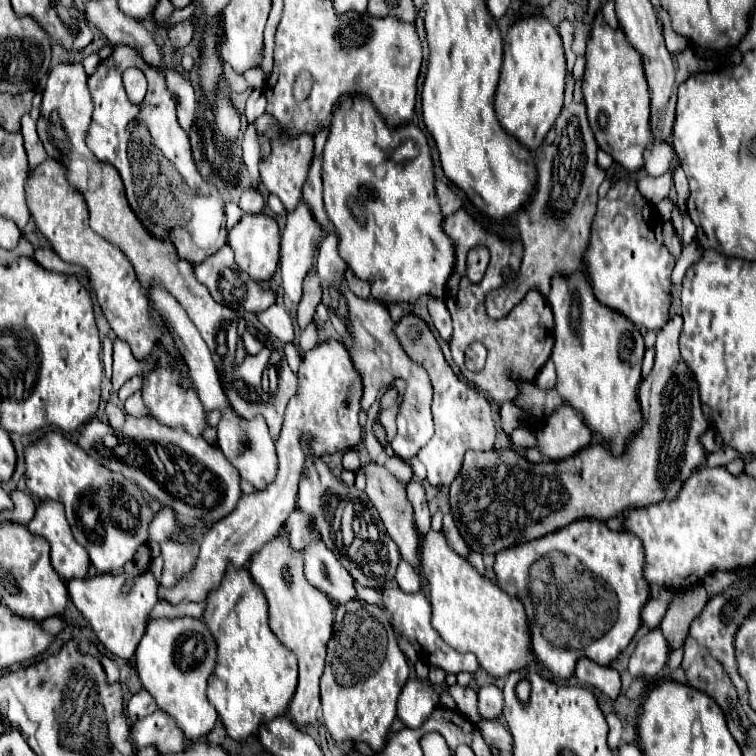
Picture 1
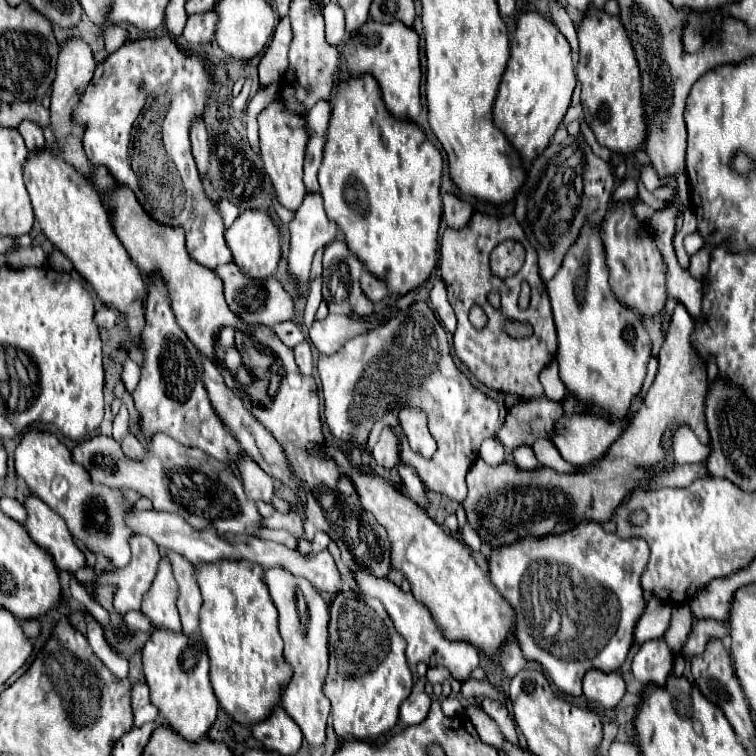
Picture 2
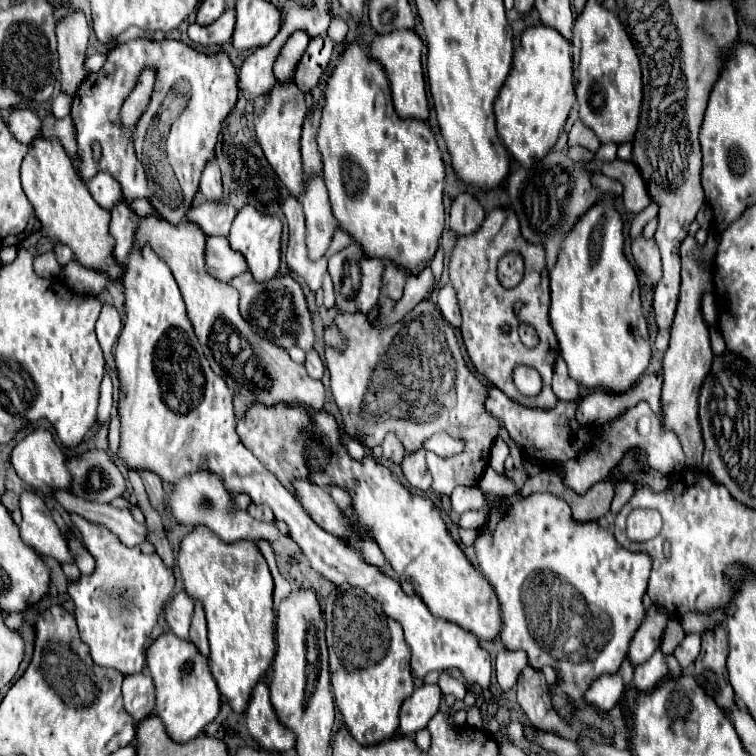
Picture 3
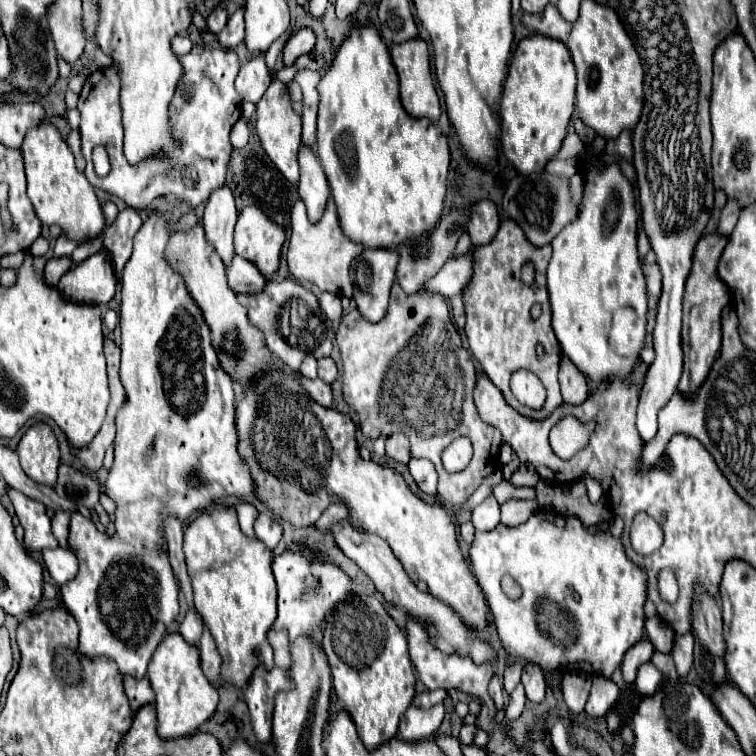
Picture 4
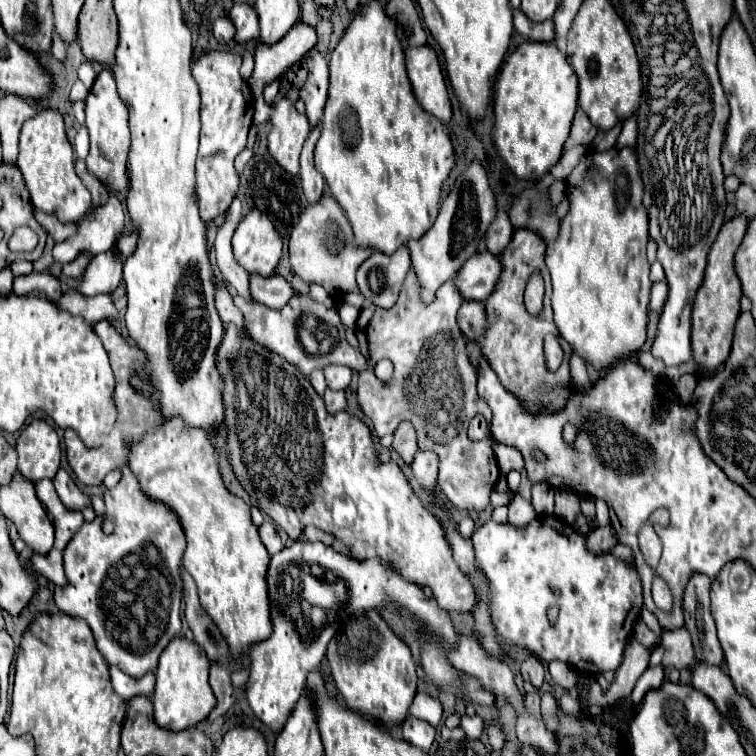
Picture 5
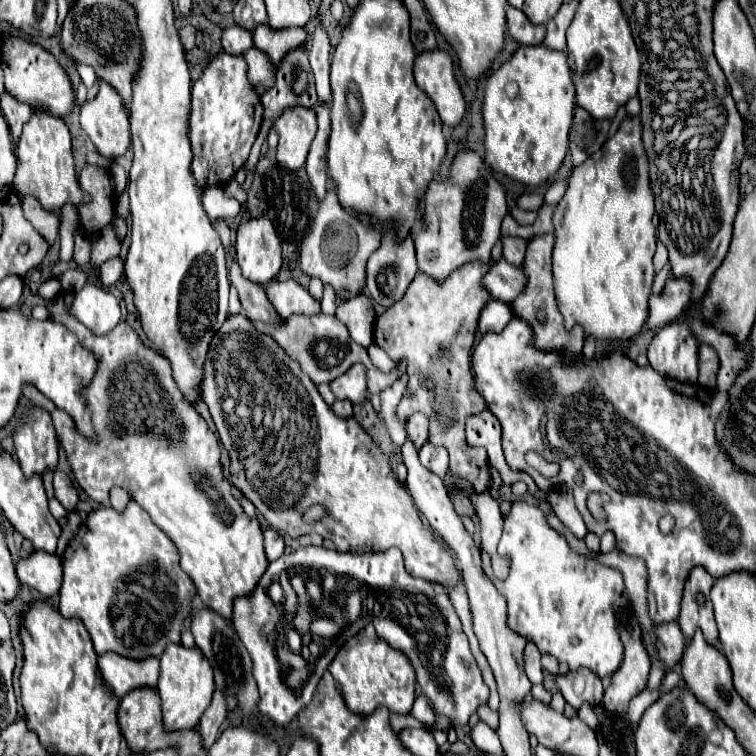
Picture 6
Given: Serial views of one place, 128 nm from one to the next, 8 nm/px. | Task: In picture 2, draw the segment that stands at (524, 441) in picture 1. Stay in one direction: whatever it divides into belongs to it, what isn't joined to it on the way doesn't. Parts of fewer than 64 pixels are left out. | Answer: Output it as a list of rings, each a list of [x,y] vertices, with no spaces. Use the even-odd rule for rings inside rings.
[[[538,438],[532,442],[532,450],[536,454],[536,458],[540,460],[540,464],[548,466],[548,468],[556,468],[558,472],[570,472],[574,470],[562,456],[558,456],[550,444],[548,438]]]

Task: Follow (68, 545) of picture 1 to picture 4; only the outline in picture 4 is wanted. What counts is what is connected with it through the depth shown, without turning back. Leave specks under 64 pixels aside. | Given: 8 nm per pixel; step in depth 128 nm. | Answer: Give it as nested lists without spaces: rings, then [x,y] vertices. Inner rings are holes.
[[[10,490],[8,494],[16,508],[16,516],[18,516],[20,524],[24,526],[24,546],[28,550],[56,548],[58,540],[52,534],[50,518],[46,516],[44,504],[40,504],[38,500],[32,500],[16,490]]]

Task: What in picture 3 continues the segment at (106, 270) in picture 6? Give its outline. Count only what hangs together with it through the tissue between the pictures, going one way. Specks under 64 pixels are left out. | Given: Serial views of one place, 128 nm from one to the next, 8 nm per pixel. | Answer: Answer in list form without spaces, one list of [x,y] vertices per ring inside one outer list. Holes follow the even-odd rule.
[[[76,260],[68,262],[64,268],[62,268],[62,278],[68,282],[68,286],[74,290],[74,292],[80,292],[80,294],[100,294],[106,284],[110,282],[108,276],[104,276],[102,272],[94,272],[90,268],[82,268]]]

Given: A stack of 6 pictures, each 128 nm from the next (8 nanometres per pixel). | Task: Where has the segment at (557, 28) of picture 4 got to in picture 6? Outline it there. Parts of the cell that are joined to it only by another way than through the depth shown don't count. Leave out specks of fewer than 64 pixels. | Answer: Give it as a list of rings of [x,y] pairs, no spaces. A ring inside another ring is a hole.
[[[514,6],[506,8],[506,18],[508,18],[508,34],[518,42],[526,46],[536,46],[544,42],[546,36],[546,26],[536,26],[532,24],[526,14]]]

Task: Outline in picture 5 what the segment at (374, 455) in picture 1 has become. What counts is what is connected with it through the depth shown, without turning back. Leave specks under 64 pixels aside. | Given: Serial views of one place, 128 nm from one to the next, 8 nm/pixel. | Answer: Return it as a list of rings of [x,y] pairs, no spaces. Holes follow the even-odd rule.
[[[400,424],[394,432],[394,440],[392,440],[392,448],[402,456],[402,460],[406,464],[412,464],[412,458],[414,454],[418,452],[418,446],[416,446],[416,434],[414,434],[414,428],[412,424]]]

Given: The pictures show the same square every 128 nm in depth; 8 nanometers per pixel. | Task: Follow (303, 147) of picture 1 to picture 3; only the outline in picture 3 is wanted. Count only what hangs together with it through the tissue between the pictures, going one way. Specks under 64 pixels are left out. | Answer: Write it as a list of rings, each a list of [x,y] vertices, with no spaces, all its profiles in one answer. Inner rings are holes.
[[[276,84],[270,96],[260,96],[256,98],[256,110],[258,116],[254,120],[256,126],[256,136],[258,142],[264,150],[266,160],[282,180],[282,184],[288,188],[288,192],[296,198],[304,194],[304,172],[302,172],[302,158],[300,158],[300,132],[302,132],[302,122],[306,118],[306,102],[304,102],[304,92],[296,84]]]

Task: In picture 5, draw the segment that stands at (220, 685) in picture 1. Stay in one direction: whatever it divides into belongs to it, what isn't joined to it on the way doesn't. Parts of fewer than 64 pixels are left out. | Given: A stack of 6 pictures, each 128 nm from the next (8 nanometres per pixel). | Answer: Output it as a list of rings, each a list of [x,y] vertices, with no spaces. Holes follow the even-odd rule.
[[[100,320],[94,330],[102,340],[114,370],[118,420],[108,442],[100,448],[86,448],[72,430],[66,430],[64,442],[68,464],[82,484],[98,486],[112,468],[122,468],[126,462],[136,478],[140,478],[142,490],[168,504],[180,516],[186,534],[182,562],[198,586],[200,606],[220,628],[230,654],[242,658],[252,644],[262,642],[272,634],[266,582],[270,554],[258,538],[258,528],[250,520],[250,506],[226,490],[216,450],[204,432],[198,428],[184,428],[176,418],[162,422],[160,416],[156,416],[156,408],[152,408],[152,400],[144,400],[144,396],[132,392],[128,376],[144,362],[140,350],[130,346],[108,320]],[[124,436],[132,436],[136,444],[128,448],[122,444]]]

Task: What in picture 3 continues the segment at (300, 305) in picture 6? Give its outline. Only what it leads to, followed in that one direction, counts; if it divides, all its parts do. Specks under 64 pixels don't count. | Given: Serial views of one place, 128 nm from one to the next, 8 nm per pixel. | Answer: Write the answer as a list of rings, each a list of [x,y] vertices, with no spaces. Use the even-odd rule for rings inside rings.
[[[206,235],[206,268],[208,272],[224,282],[248,270],[244,256],[230,248],[227,237]]]

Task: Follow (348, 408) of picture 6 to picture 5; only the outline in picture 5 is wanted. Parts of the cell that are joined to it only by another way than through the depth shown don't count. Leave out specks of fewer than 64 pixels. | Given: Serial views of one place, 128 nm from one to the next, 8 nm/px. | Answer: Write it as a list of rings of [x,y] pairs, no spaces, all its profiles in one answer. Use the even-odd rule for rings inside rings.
[[[326,388],[324,394],[322,394],[322,400],[324,400],[328,412],[340,412],[340,410],[346,410],[346,396],[344,396],[342,390],[334,392],[334,390]]]

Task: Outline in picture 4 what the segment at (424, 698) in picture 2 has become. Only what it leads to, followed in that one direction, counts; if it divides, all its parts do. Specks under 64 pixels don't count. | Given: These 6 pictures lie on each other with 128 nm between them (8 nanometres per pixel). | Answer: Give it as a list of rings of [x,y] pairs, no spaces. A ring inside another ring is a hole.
[[[436,704],[432,708],[410,706],[400,718],[400,736],[404,740],[418,740],[432,736],[444,720],[444,704]]]

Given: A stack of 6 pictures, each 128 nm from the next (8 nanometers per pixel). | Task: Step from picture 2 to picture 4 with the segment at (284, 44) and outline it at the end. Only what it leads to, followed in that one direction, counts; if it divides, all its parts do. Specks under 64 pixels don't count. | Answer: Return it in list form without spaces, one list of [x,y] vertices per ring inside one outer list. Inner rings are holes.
[[[302,28],[296,34],[292,34],[284,46],[284,66],[292,66],[298,56],[312,52],[314,44],[316,44],[316,36],[310,28]]]

